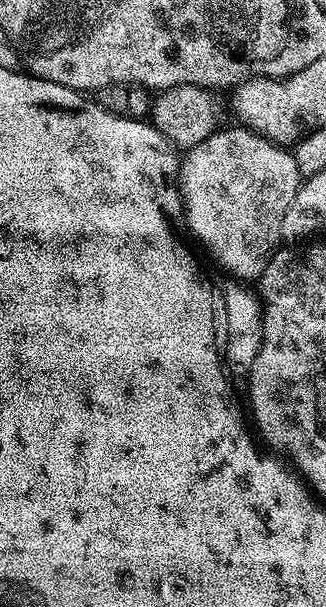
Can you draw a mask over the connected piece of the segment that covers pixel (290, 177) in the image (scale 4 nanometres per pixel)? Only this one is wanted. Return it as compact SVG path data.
M237 128L238 130L222 129L215 129L214 133L208 135L202 143L196 144L195 147L181 155L176 181L178 181L178 190L182 193L180 202L184 207L185 225L187 227L190 225L191 232L202 241L203 248L218 261L218 266L222 269L219 271L225 272L235 280L241 280L243 283L250 284L253 278L254 281L261 279L264 268L270 263L270 257L273 256L275 250L279 249L280 243L283 241L282 225L284 224L284 212L288 212L290 205L294 203L294 197L300 185L300 175L294 155L287 147L277 146L275 142L269 142L268 139L261 138L254 131L245 128Z

